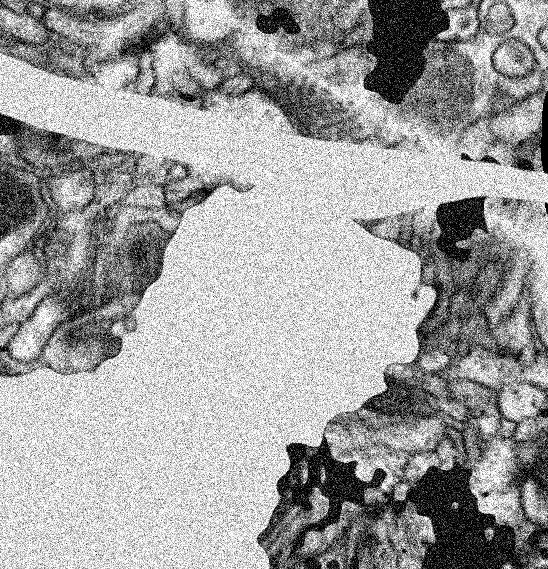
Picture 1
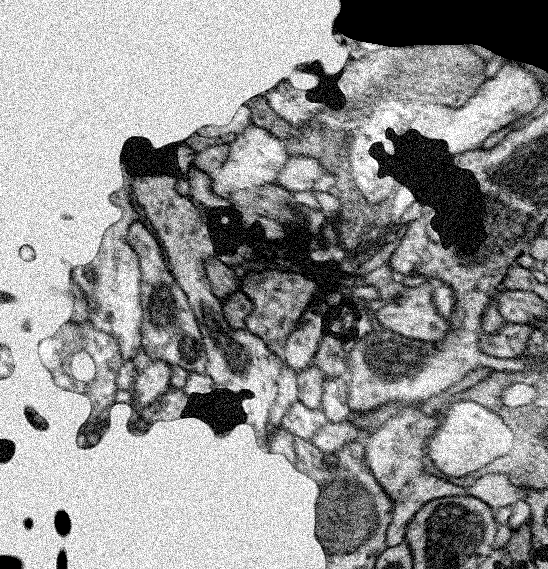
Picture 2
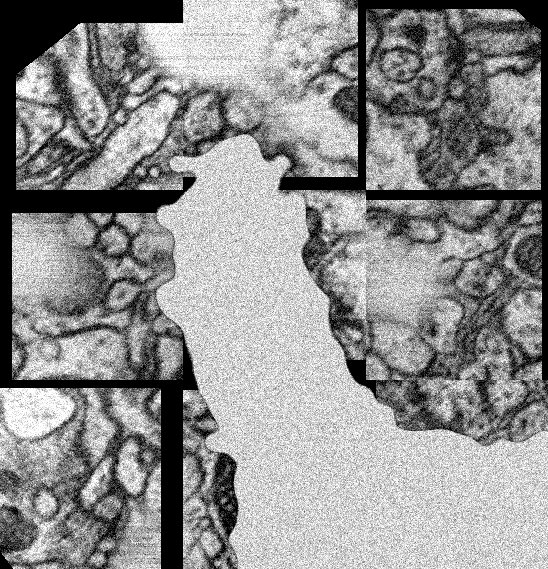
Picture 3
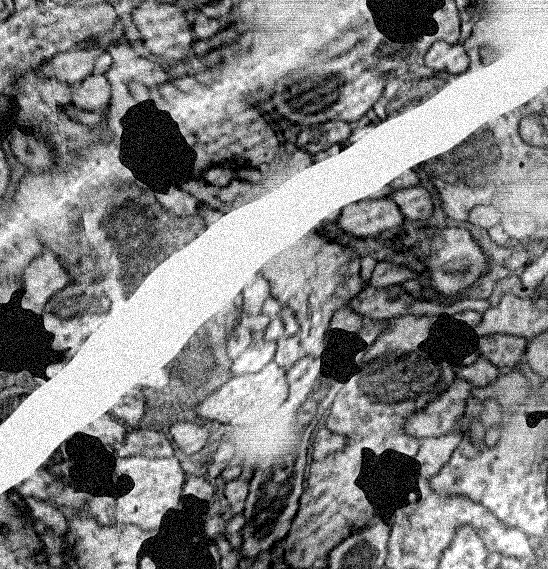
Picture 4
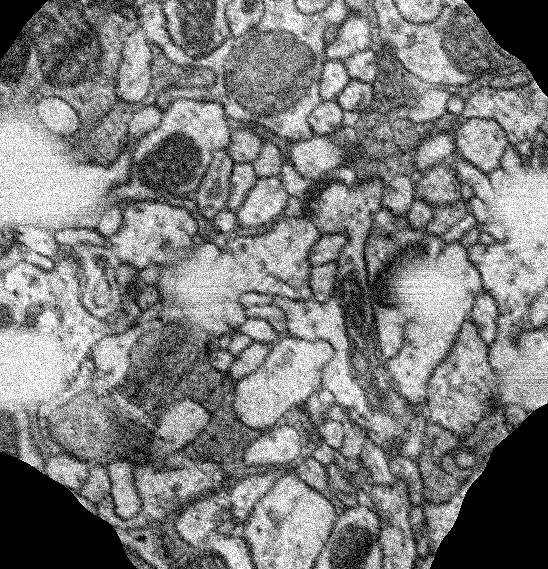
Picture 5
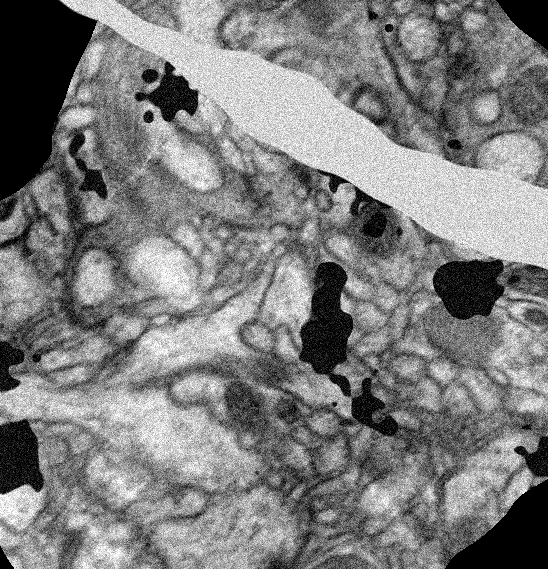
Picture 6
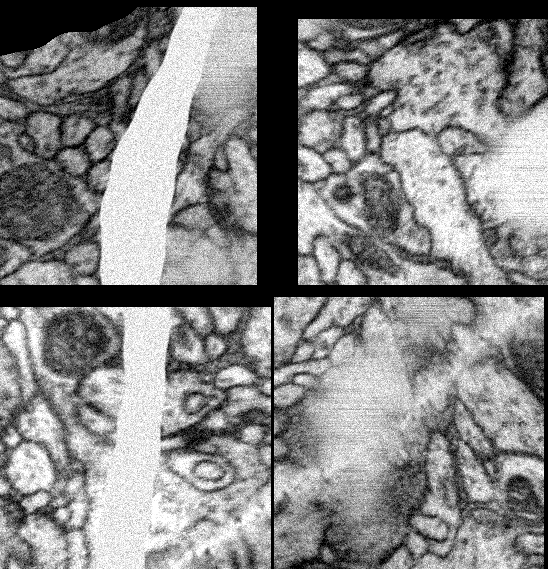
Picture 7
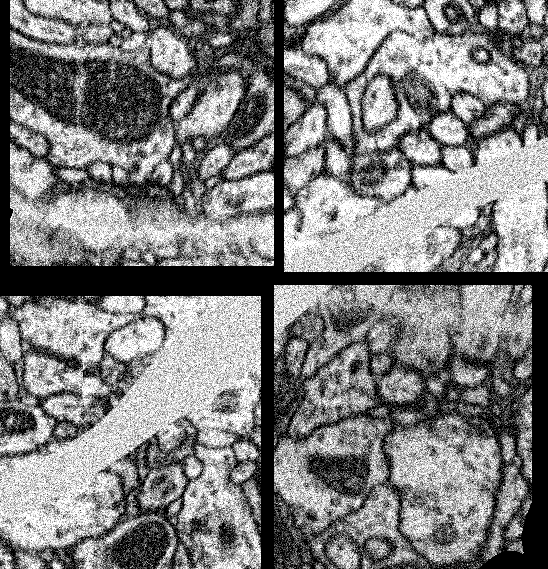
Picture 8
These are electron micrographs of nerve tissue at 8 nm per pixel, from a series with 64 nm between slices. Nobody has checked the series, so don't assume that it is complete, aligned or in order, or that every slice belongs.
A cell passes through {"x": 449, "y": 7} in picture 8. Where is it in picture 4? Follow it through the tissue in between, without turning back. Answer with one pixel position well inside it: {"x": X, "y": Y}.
{"x": 451, "y": 59}

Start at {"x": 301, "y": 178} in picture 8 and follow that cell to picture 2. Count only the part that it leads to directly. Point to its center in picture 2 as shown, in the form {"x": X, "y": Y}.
{"x": 309, "y": 386}

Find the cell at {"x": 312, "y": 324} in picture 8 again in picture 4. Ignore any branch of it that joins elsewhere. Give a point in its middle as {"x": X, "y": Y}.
{"x": 392, "y": 302}

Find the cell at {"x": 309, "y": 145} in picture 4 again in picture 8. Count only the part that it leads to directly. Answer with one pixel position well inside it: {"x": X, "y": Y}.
{"x": 218, "y": 159}

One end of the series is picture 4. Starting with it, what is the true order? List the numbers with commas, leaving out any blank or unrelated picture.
4, 1, 5, 7, 6, 2, 3, 8

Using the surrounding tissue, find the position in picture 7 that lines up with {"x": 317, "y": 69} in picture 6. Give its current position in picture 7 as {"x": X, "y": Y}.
{"x": 189, "y": 465}

